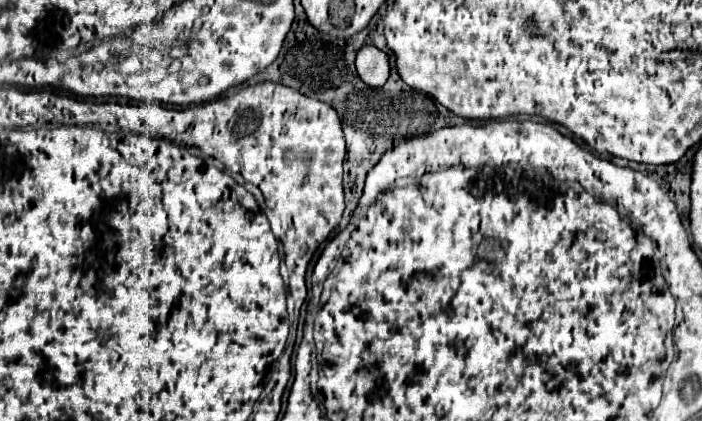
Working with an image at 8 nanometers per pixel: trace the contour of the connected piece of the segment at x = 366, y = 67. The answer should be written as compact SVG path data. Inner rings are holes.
M372 44L364 46L356 54L356 70L368 86L378 88L390 76L390 58L386 52L382 52Z

